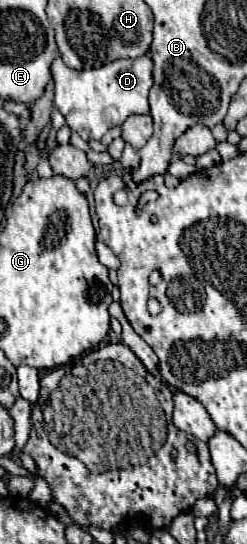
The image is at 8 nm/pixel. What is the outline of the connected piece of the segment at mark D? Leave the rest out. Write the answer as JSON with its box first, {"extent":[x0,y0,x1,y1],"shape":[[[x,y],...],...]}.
{"extent":[52,56,154,141],"shape":[[[58,56],[52,62],[52,76],[56,84],[54,106],[64,114],[70,130],[77,132],[84,141],[100,140],[104,136],[100,132],[106,126],[122,126],[130,114],[150,112],[148,92],[154,84],[152,68],[152,58],[142,56],[136,60],[116,60],[94,70],[70,70]]]}

